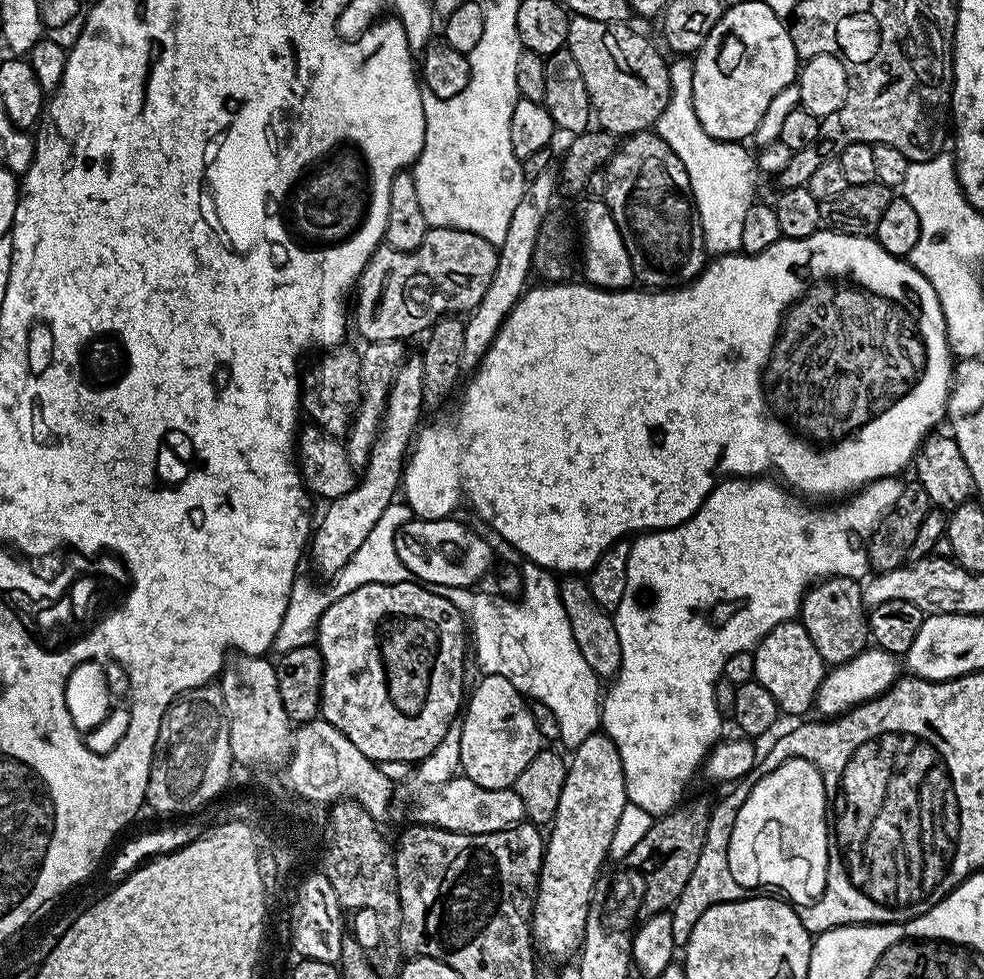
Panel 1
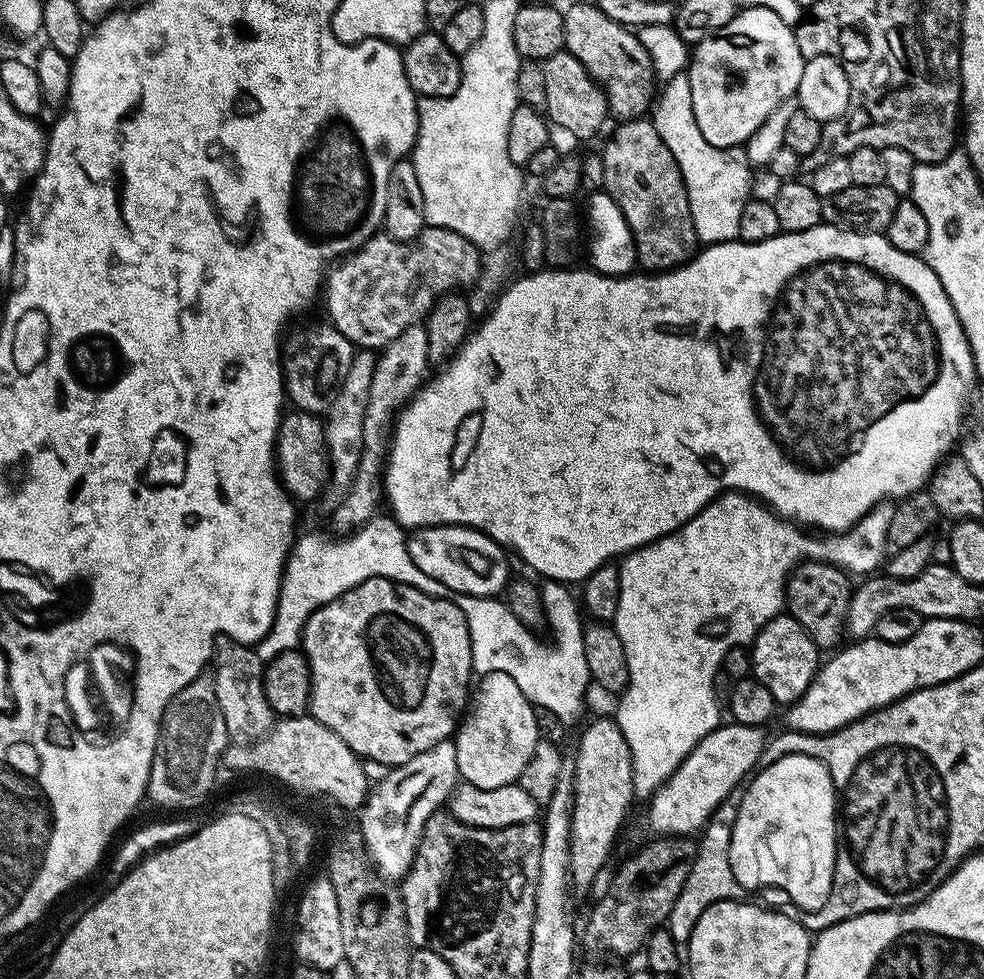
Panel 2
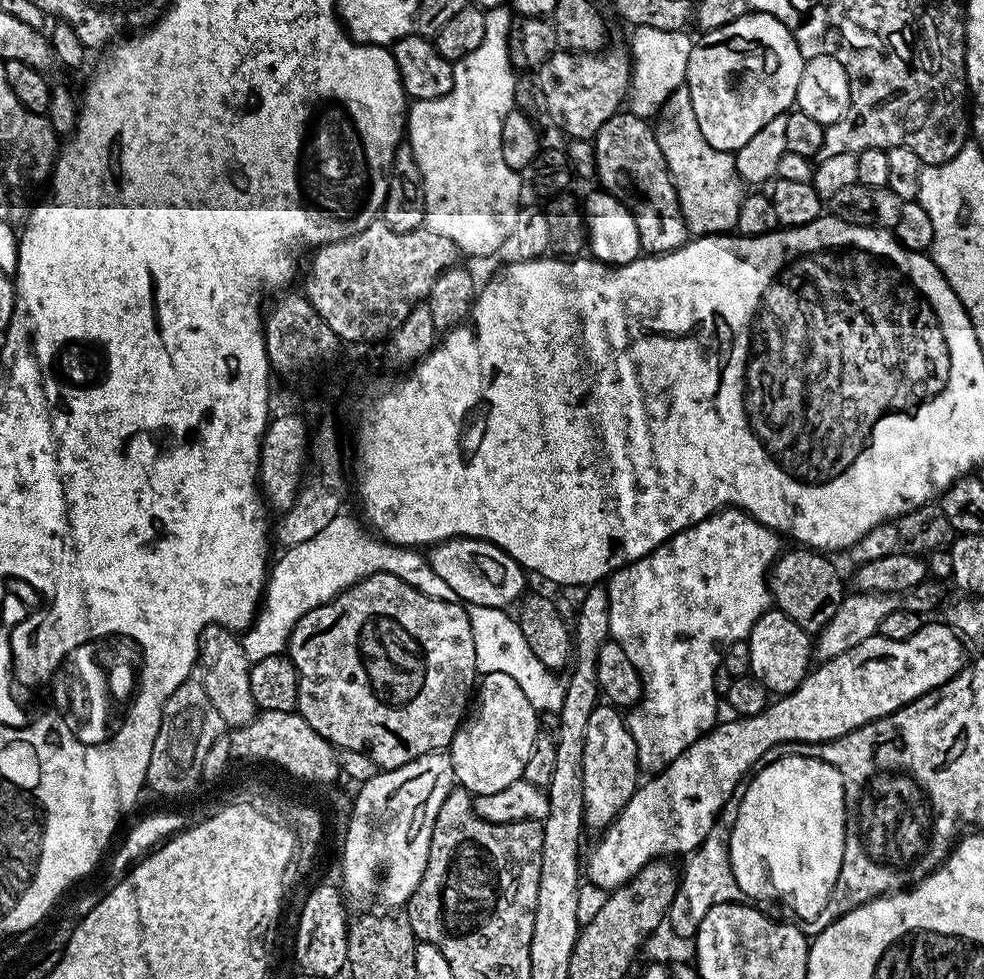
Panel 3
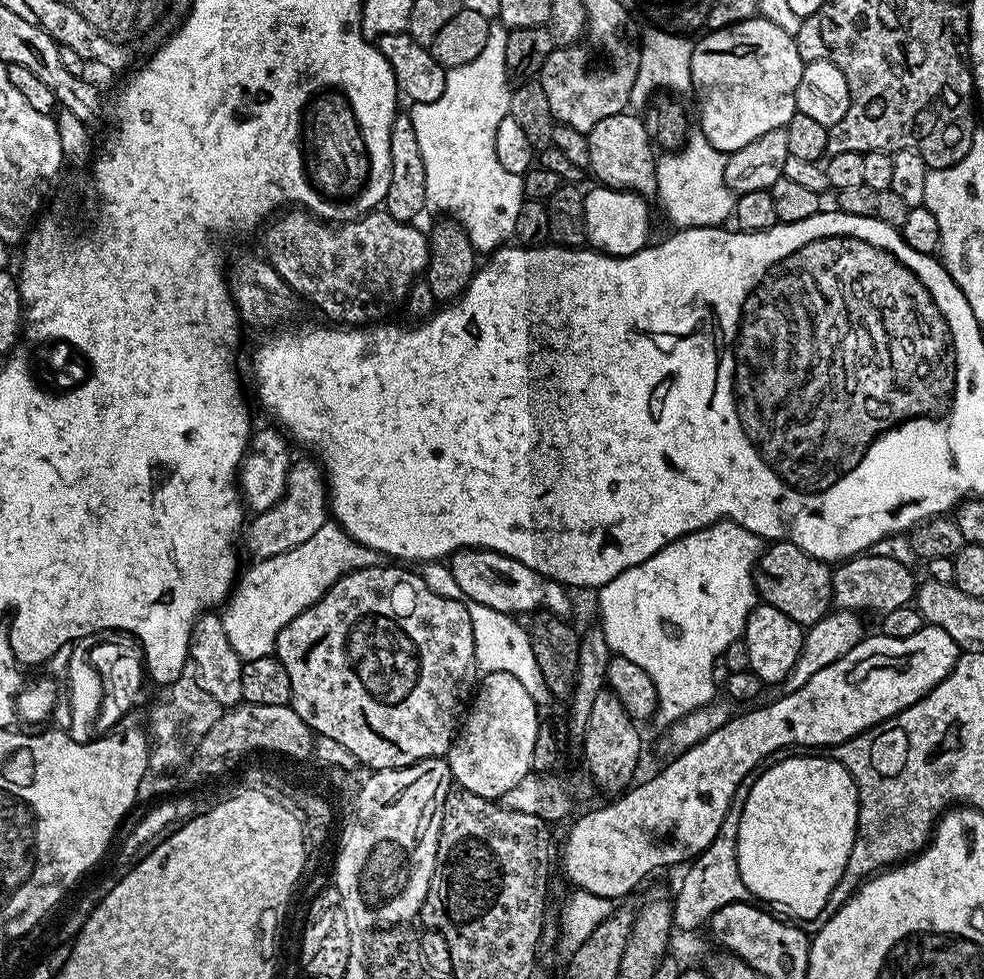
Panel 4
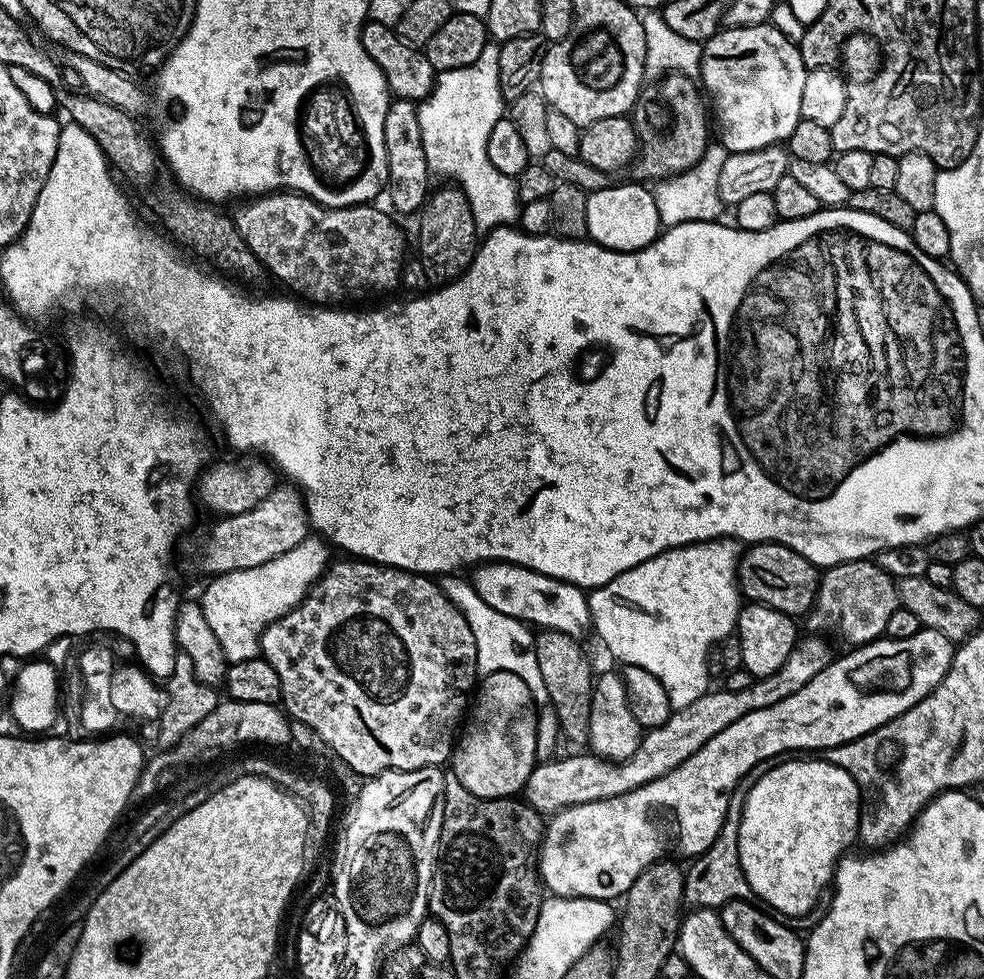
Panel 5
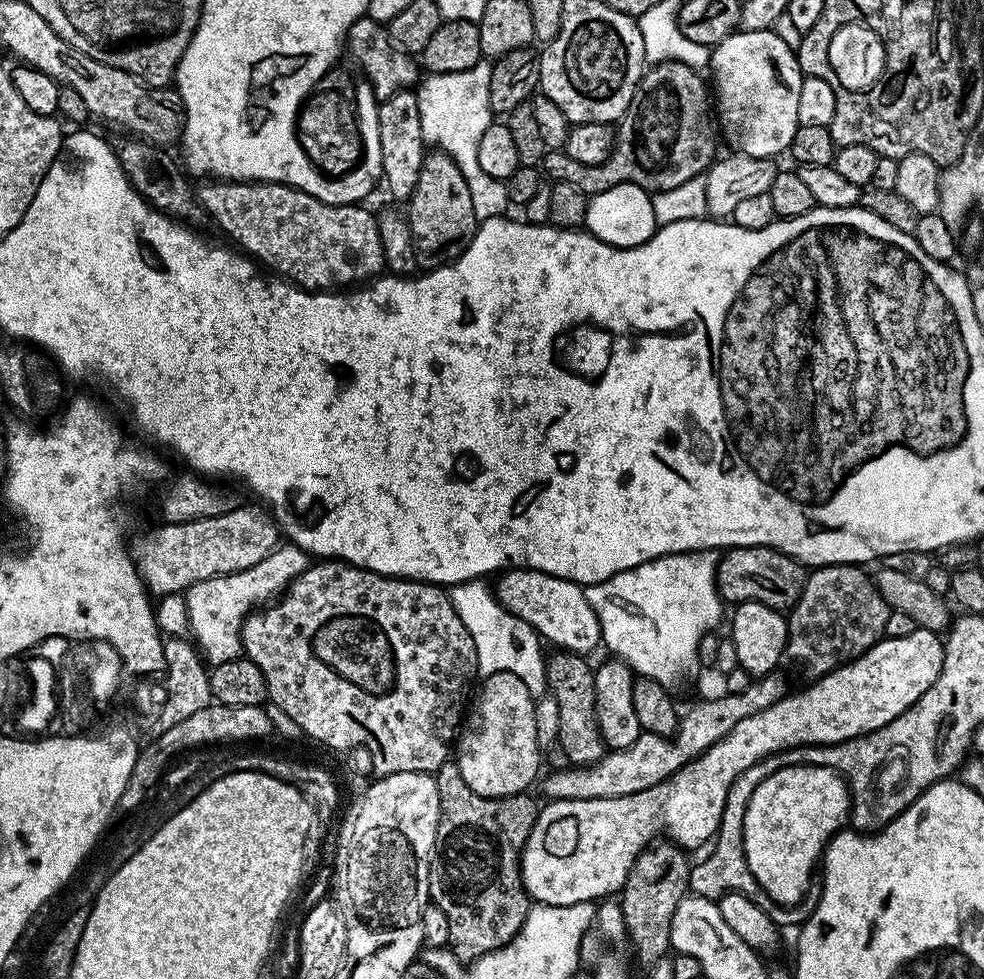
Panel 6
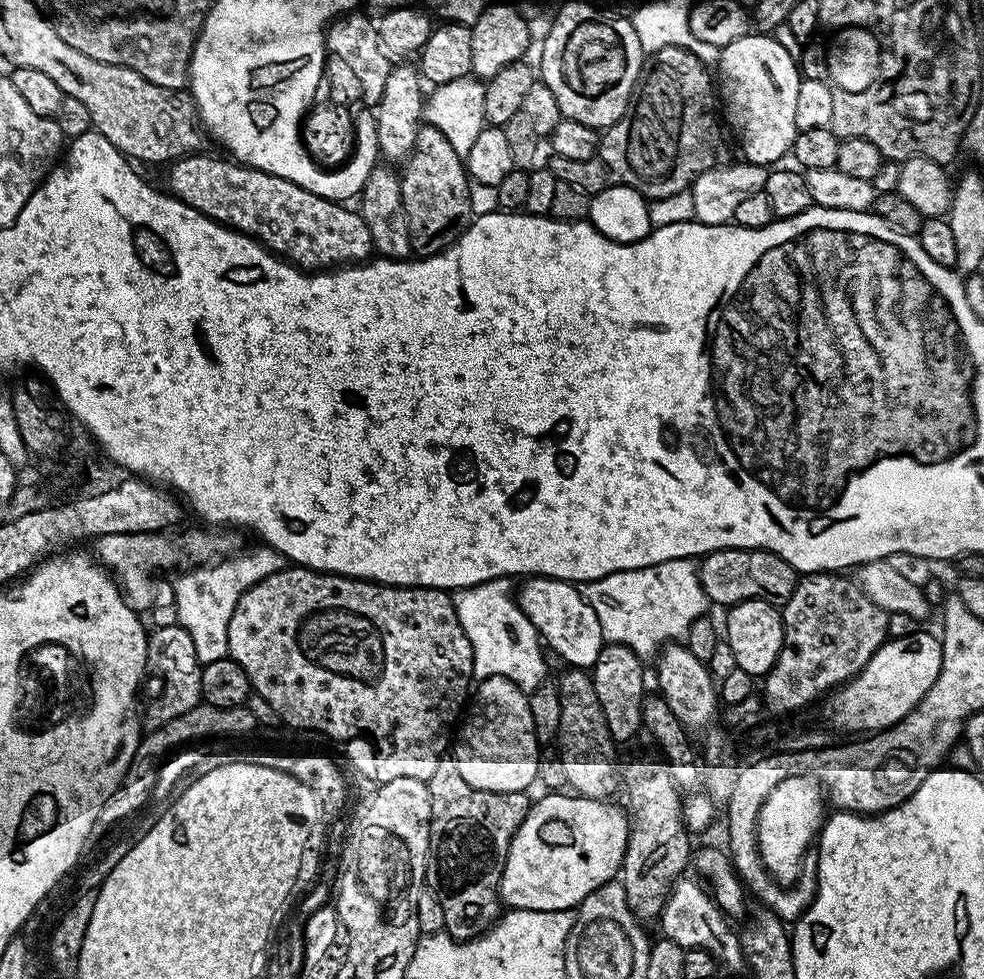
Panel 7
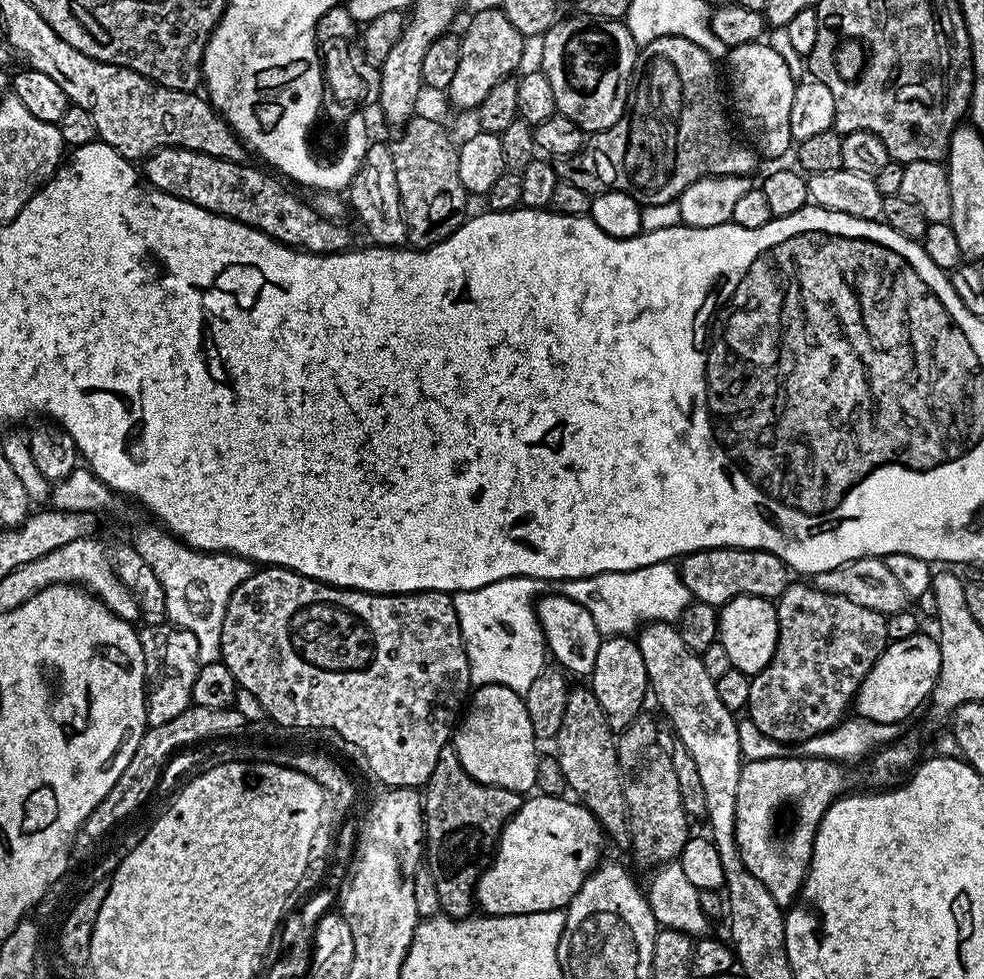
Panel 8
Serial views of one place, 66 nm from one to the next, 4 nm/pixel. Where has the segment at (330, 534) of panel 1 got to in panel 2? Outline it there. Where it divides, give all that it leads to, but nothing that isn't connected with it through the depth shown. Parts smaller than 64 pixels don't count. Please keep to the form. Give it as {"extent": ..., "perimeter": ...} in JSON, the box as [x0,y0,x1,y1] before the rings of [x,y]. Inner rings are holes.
{"extent":[330,323,429,534],"perimeter":[[[423,323],[411,324],[409,328],[402,330],[402,334],[398,334],[398,338],[391,340],[379,353],[370,384],[365,420],[362,422],[361,461],[358,462],[354,484],[350,487],[349,494],[330,514],[330,520],[340,534],[351,534],[356,529],[363,528],[381,511],[382,501],[385,499],[384,470],[388,467],[388,451],[392,449],[396,418],[407,408],[412,397],[424,387],[429,372],[427,334]]]}

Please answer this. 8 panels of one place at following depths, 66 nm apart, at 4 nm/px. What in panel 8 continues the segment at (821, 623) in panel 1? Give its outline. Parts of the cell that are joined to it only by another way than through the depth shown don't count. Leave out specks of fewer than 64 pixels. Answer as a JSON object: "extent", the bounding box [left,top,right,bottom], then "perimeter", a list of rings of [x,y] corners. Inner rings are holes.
{"extent":[679,548,790,606],"perimeter":[[[706,548],[703,552],[687,553],[679,561],[680,577],[688,588],[693,601],[708,603],[713,606],[723,606],[736,596],[757,596],[763,600],[777,601],[788,589],[790,569],[779,556],[773,552],[763,552],[760,548]]]}

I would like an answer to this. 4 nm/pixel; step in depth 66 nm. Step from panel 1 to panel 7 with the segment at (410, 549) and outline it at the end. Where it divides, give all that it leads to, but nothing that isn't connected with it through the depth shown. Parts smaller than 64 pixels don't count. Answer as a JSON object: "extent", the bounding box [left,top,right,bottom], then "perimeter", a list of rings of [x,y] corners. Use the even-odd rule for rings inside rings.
{"extent":[518,576,606,670],"perimeter":[[[533,576],[518,588],[518,603],[522,614],[536,627],[539,639],[565,660],[565,665],[590,670],[598,662],[598,654],[606,643],[598,614],[586,601],[575,583],[556,580],[553,576]]]}

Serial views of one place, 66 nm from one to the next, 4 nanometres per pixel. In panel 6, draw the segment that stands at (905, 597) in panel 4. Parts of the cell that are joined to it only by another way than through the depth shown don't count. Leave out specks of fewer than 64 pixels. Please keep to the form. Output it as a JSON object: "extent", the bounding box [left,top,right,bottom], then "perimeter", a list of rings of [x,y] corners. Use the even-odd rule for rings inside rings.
{"extent":[787,564,889,678],"perimeter":[[[821,564],[813,567],[805,575],[804,589],[798,602],[787,613],[788,647],[787,659],[797,660],[804,664],[804,672],[808,678],[819,678],[856,660],[863,652],[875,646],[877,640],[884,636],[886,618],[889,614],[886,598],[876,589],[876,581],[871,575],[864,573],[859,564]]]}

